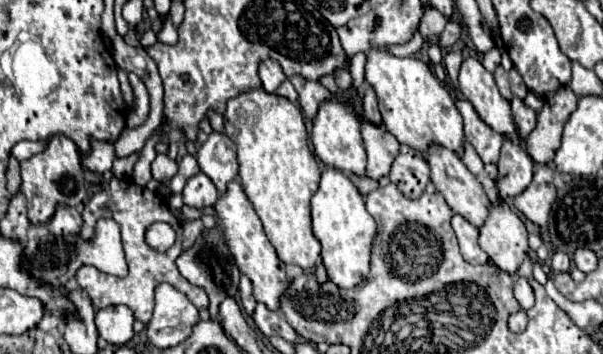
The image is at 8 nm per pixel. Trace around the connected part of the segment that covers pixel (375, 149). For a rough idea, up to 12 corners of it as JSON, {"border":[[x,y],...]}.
{"border":[[363,120],[367,176],[389,174],[399,142]]}

